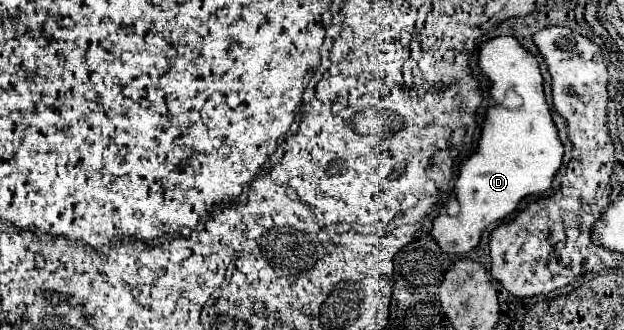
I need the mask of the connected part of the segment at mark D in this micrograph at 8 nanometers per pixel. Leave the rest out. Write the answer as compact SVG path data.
M497 36L481 44L479 68L491 80L495 104L487 110L475 154L459 168L455 194L461 212L457 216L441 212L431 230L441 250L449 254L467 254L479 244L483 230L509 216L525 196L551 190L565 156L565 146L559 140L559 130L543 94L537 58L515 36Z

